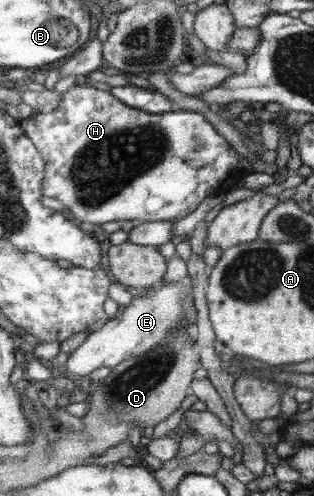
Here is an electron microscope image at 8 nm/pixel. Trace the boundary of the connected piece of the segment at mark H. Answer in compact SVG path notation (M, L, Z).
M76 84L62 94L61 102L57 109L47 113L35 113L30 118L21 120L22 128L26 134L34 139L35 146L41 151L46 159L45 178L42 182L42 196L54 198L61 201L69 210L69 216L79 218L83 222L93 222L93 224L103 224L105 222L113 222L120 220L121 223L126 220L141 220L141 223L171 221L182 219L191 214L204 198L211 194L227 193L242 184L244 172L239 170L239 158L235 154L235 149L227 142L226 137L219 132L214 124L205 120L205 115L197 114L191 111L167 112L164 114L148 114L143 110L136 110L134 107L127 106L116 95L111 94L111 91L100 90L92 87L91 84Z

